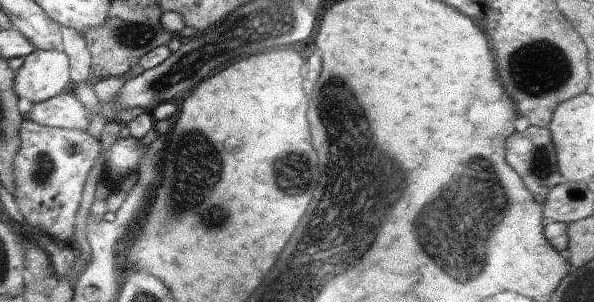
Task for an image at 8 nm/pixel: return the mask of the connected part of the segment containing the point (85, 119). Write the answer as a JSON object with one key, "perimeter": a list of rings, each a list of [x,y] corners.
{"perimeter":[[[69,90],[62,92],[46,101],[34,104],[30,113],[26,115],[33,122],[52,127],[68,127],[86,131],[92,123],[92,111],[86,109],[75,94]]]}

